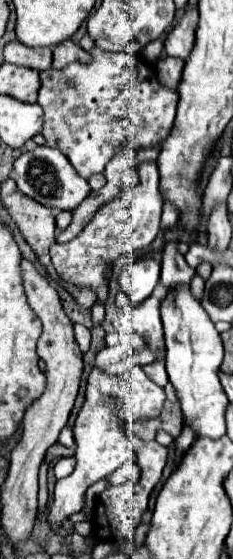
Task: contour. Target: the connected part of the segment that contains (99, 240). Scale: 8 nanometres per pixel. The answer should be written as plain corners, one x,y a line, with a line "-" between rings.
152,163
140,165
140,183
136,187
122,187
122,193
102,207
96,217
86,225
86,229
68,243
54,243
50,247
50,257
56,273
74,285
88,285
96,289
98,301
108,299
106,285
106,267
112,265
118,257
148,247
160,231
160,213
162,197
158,191
158,167

